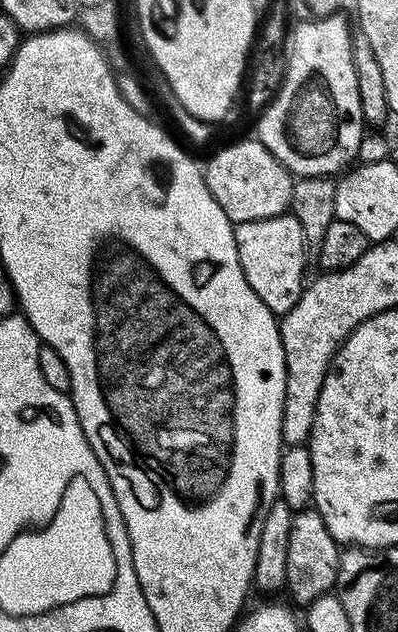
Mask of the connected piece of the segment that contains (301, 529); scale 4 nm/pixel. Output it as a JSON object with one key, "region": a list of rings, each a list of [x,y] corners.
{"region":[[[302,510],[293,517],[290,526],[290,537],[288,538],[288,562],[286,563],[286,583],[284,585],[285,591],[290,591],[290,596],[296,603],[301,606],[309,606],[312,602],[316,602],[321,596],[327,595],[338,583],[338,569],[340,567],[340,545],[337,540],[332,538],[332,534],[328,534],[328,526],[324,522],[324,518],[317,512],[317,510]]]}

